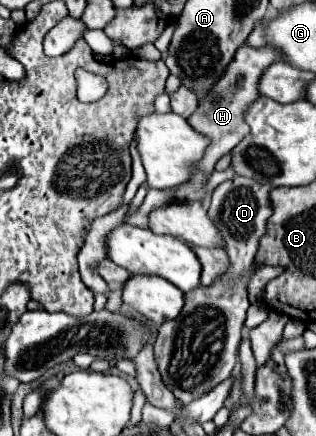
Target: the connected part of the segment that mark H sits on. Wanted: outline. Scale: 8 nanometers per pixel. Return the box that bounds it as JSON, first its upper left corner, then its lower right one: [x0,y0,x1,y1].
[189,44,279,172]

